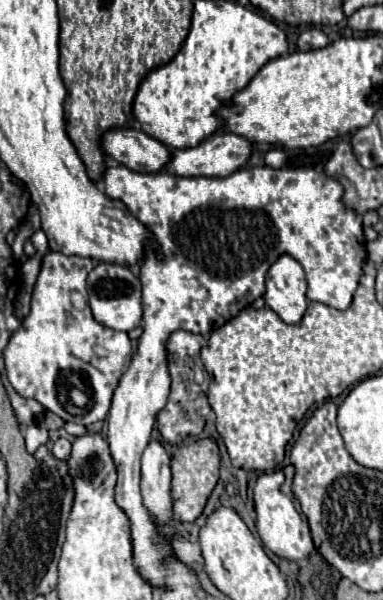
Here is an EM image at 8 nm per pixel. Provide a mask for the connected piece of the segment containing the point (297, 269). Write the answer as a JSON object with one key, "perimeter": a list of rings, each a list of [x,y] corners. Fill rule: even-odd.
{"perimeter":[[[281,254],[265,276],[263,298],[267,306],[275,310],[285,324],[297,324],[307,308],[305,290],[307,282],[303,268],[293,256]]]}

